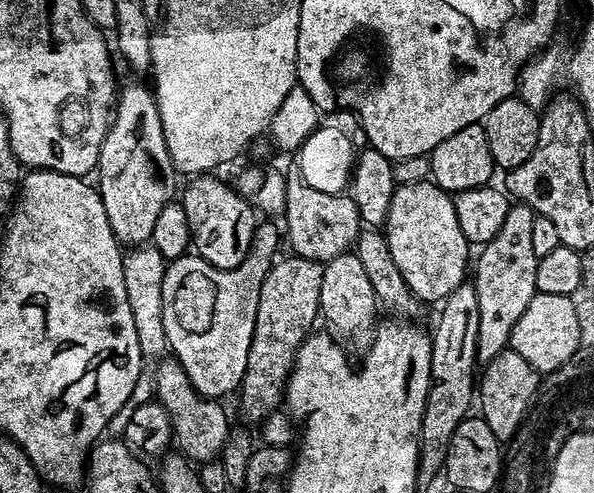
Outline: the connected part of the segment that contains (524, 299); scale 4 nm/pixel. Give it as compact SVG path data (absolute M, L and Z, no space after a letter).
M527 204L509 205L506 220L502 228L498 228L498 236L483 243L481 250L484 251L477 258L475 255L474 285L478 292L477 363L494 360L498 352L509 349L514 324L522 312L526 312L526 304L530 304L530 300L537 294L534 272L538 272L538 258L534 256L531 238L536 215L536 211Z

